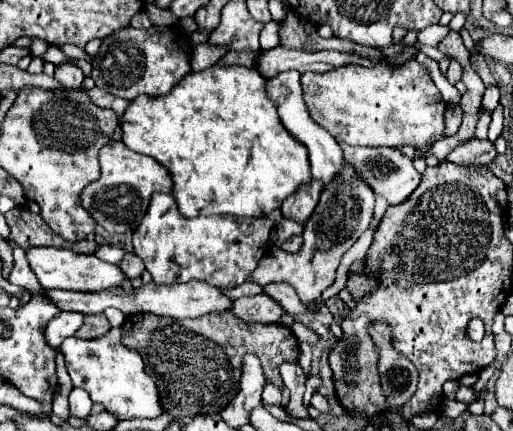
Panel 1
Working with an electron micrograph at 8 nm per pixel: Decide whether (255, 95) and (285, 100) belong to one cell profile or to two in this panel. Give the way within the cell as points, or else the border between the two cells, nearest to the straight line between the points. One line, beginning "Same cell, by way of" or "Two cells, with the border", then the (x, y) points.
Two cells, with the border (268, 78), (266, 92), (269, 94), (270, 100), (273, 100), (282, 124), (293, 137), (301, 141), (309, 150), (310, 172), (312, 175)

